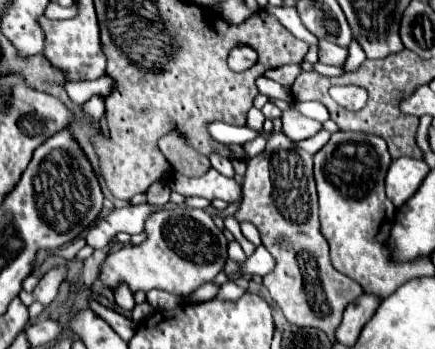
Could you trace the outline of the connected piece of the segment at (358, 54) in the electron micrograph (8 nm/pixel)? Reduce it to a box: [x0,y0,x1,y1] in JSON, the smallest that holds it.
[345,39,365,71]

